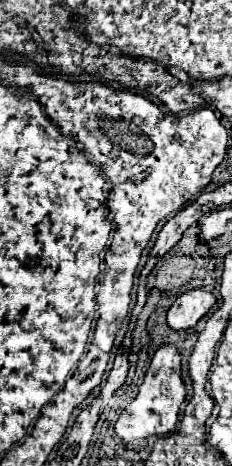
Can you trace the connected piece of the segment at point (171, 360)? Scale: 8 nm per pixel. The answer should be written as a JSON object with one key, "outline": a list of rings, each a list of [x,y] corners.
{"outline":[[[165,344],[155,352],[139,392],[135,394],[133,400],[129,400],[127,408],[121,412],[119,420],[115,422],[117,436],[127,442],[133,442],[133,440],[141,440],[149,436],[163,436],[163,434],[173,432],[177,424],[179,408],[185,396],[187,392],[185,392],[185,384],[181,378],[181,352],[173,344]]]}

